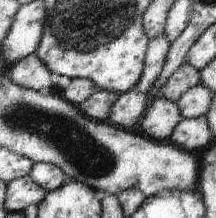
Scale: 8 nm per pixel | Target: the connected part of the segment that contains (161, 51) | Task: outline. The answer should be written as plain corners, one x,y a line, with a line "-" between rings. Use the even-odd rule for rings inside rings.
164,33
159,37
155,37
155,39
149,40
143,73
141,74
141,79
139,79
137,85
134,87
137,93
147,95
151,91
151,85
161,75
169,48
170,41
165,37

